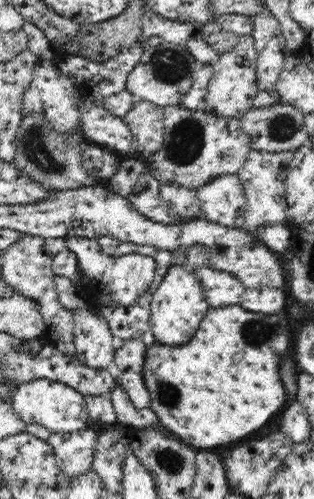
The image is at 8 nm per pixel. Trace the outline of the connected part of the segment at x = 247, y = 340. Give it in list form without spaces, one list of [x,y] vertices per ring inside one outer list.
[[[239,304],[236,306],[210,308],[206,317],[202,319],[198,331],[194,333],[194,337],[186,345],[171,347],[170,345],[162,345],[155,342],[154,345],[148,347],[146,361],[144,361],[144,367],[142,367],[142,378],[144,378],[144,384],[146,384],[148,392],[150,392],[149,408],[157,414],[161,425],[167,431],[181,439],[183,444],[190,445],[195,449],[216,451],[218,447],[224,447],[224,445],[228,444],[236,445],[247,440],[254,433],[258,433],[260,429],[268,427],[272,421],[276,421],[278,413],[281,413],[284,405],[286,405],[286,401],[288,401],[288,397],[284,393],[284,385],[282,385],[282,381],[278,377],[278,361],[280,361],[282,355],[290,353],[290,347],[294,347],[294,338],[298,328],[296,325],[298,325],[297,322],[288,320],[288,314],[284,311],[279,312],[277,315],[266,315],[248,311]]]

